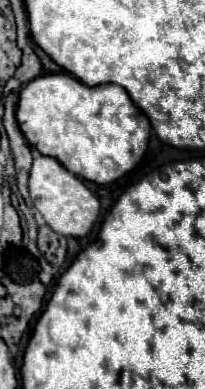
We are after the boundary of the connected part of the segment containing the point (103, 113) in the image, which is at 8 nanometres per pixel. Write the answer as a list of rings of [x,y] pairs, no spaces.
[[[42,74],[20,90],[16,122],[40,154],[56,158],[72,174],[110,184],[128,174],[144,156],[150,122],[118,84],[90,88],[70,74]]]

